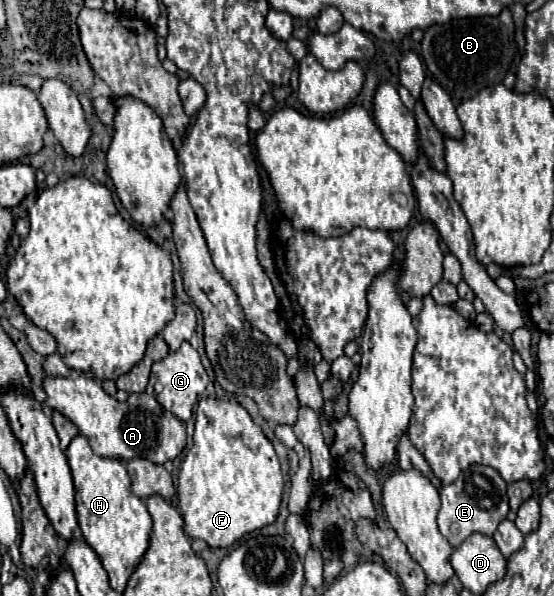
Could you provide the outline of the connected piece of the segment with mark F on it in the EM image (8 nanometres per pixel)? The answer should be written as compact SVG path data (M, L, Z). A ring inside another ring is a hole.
M201 399L195 413L195 433L193 447L187 451L179 477L177 477L179 509L185 521L185 533L189 537L205 539L209 547L229 547L243 535L271 525L277 519L281 497L283 497L283 477L281 465L275 455L271 441L253 423L251 415L235 401L221 399Z

